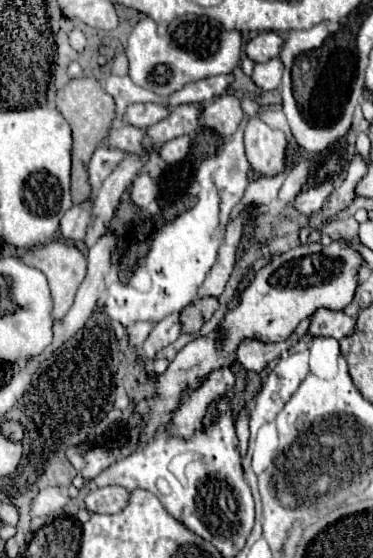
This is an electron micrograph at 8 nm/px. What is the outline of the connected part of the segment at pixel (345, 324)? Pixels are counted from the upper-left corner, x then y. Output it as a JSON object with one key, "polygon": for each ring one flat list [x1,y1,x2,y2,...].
{"polygon":[[320,308,312,316,308,332,312,336,332,336,332,338,340,340,340,338,352,334,354,326,356,326,356,320,346,316,342,310]]}

